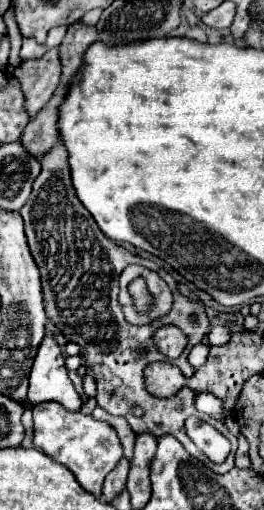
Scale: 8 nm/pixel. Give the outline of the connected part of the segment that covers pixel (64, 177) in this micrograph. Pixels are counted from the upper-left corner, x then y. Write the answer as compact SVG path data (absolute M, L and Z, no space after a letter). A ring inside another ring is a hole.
M58 142L54 148L50 148L40 158L42 172L34 180L30 200L22 206L20 216L24 220L24 232L28 238L28 246L32 252L32 258L40 270L42 276L42 294L44 294L44 308L52 324L62 332L66 342L74 342L80 346L80 356L84 358L86 374L90 374L96 380L98 386L98 406L102 406L112 416L122 416L128 420L134 434L154 434L156 438L164 434L172 434L182 442L186 452L206 464L216 474L226 474L234 468L234 452L238 448L238 438L220 422L216 420L218 432L222 432L232 442L232 454L226 458L224 464L212 464L198 448L196 444L186 436L184 420L188 416L200 416L200 412L194 408L196 392L192 388L182 388L178 394L170 398L156 398L146 390L144 384L144 368L152 362L172 362L176 364L186 376L192 376L196 370L188 364L188 352L192 346L200 344L202 338L210 330L210 322L206 316L206 308L200 302L194 302L178 292L176 280L162 270L152 260L144 260L140 256L130 254L126 248L112 242L94 222L90 212L82 206L82 202L76 198L74 186L70 182L70 166L68 166L68 152L62 142ZM128 264L142 264L158 272L166 284L170 286L174 294L174 308L168 316L154 320L148 326L132 326L124 320L122 308L118 304L118 276ZM190 314L196 314L196 322L190 320ZM162 326L178 326L188 336L188 346L182 352L180 358L168 360L164 354L158 352L158 348L152 342L152 336ZM136 346L146 346L148 354L144 358L138 358L134 354ZM140 406L144 410L142 418L136 418L132 414L132 408Z

